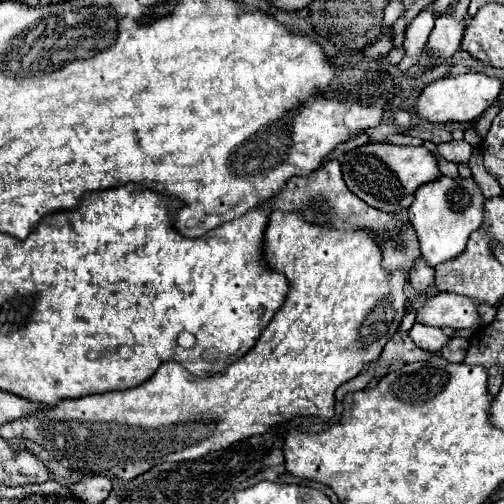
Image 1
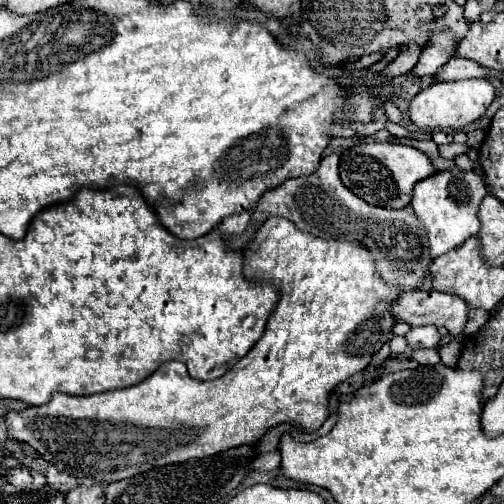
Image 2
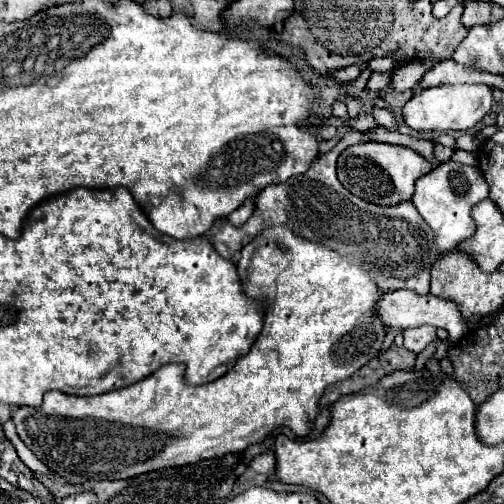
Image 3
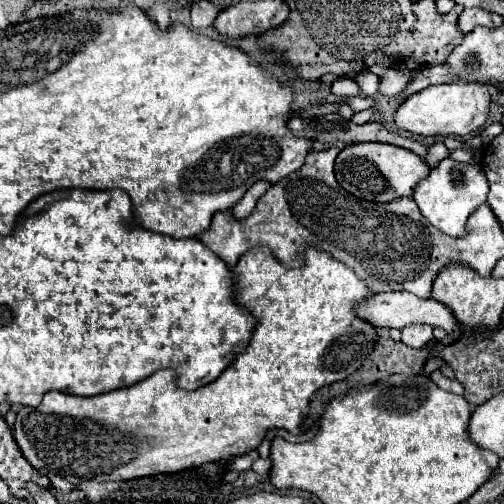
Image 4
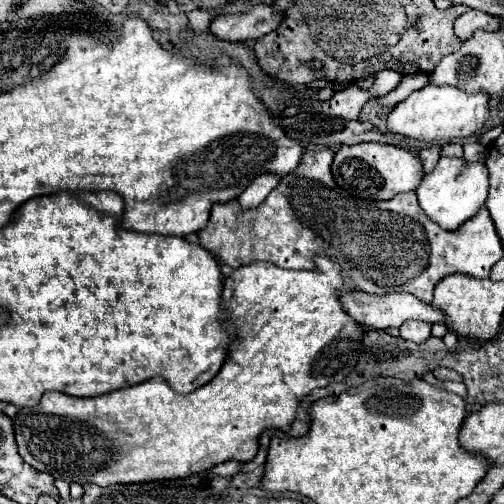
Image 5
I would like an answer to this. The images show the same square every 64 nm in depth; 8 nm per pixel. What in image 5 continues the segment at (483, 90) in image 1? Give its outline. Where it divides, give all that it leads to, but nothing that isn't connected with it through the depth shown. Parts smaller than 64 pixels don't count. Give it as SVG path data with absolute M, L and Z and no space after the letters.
M426 84L422 90L412 92L406 100L396 104L388 114L386 128L388 132L424 140L424 142L452 142L454 138L466 138L478 132L490 116L488 96L468 94L452 86L432 86Z

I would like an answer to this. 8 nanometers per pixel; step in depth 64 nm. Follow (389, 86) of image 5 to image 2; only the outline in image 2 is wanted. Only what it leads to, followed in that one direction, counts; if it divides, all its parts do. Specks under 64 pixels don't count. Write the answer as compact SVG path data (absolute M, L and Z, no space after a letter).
M438 32L438 36L432 38L432 44L422 50L420 60L410 70L410 74L416 76L416 78L436 74L436 70L448 62L452 52L454 52L452 32Z

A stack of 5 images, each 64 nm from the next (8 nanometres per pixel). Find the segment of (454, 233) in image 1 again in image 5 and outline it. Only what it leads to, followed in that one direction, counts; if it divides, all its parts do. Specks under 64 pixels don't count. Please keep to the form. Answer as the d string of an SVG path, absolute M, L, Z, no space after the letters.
M442 156L436 164L436 168L426 174L416 190L418 202L422 210L438 222L444 230L456 230L460 224L464 224L470 216L474 216L480 206L484 206L488 198L488 168L484 162L464 162L462 158L446 158Z

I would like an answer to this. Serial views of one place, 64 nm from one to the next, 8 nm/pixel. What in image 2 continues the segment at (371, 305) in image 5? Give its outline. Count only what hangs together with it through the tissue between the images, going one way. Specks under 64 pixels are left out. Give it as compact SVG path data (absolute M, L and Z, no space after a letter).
M400 292L398 300L390 306L390 314L398 322L406 322L410 326L426 326L432 324L436 328L446 328L452 336L462 338L464 326L468 322L468 304L452 294L440 292Z

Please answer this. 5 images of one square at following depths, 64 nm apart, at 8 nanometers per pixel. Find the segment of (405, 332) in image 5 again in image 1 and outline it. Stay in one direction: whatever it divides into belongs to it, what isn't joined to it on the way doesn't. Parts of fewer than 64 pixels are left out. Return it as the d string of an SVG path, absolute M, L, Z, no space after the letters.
M414 324L412 330L408 332L408 336L412 338L412 342L428 352L440 352L442 344L446 344L450 338L444 336L444 332L440 328L434 326L424 326L424 324Z

